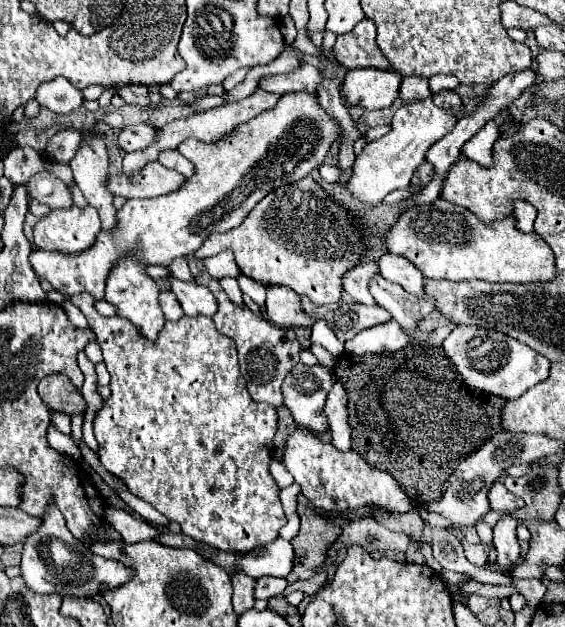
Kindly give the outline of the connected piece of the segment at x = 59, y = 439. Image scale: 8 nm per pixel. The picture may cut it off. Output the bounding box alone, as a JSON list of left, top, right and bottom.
[47,425,81,459]

